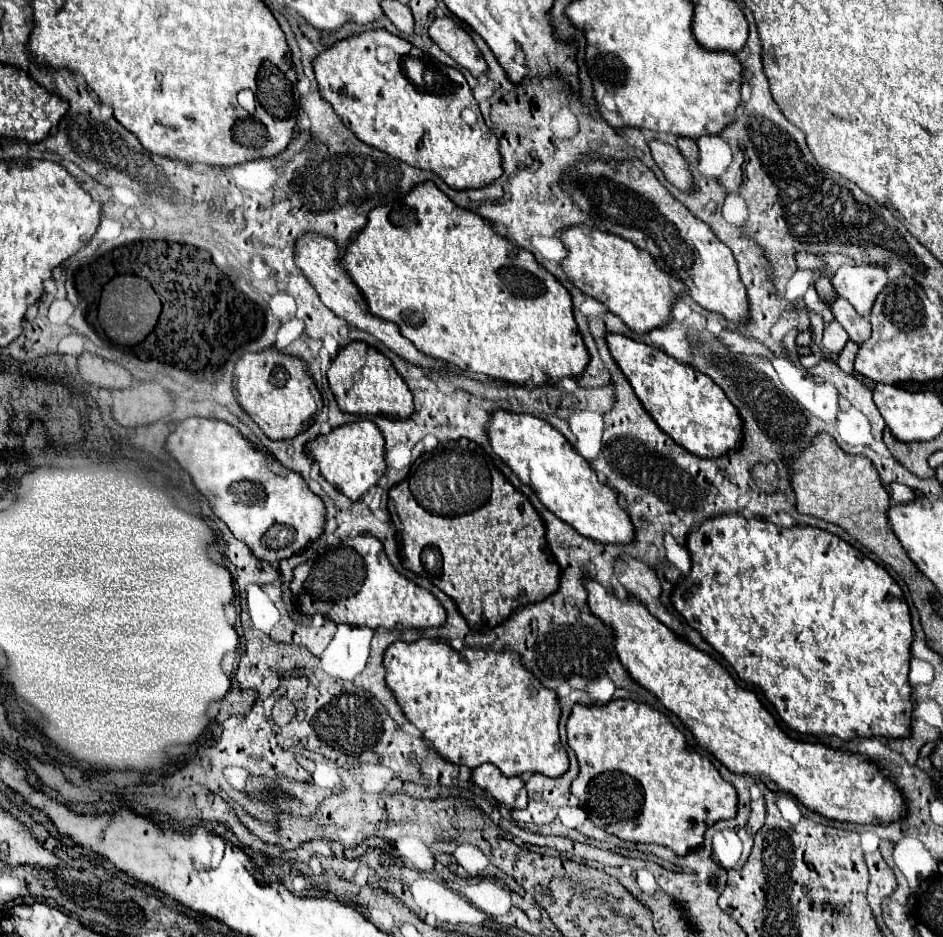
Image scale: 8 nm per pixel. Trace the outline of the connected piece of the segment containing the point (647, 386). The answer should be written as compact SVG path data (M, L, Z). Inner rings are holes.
M608 332L606 342L614 362L630 382L646 412L676 444L700 458L718 458L740 444L742 422L738 410L726 398L722 388L714 384L706 374L674 360L650 344L636 342L622 334Z

